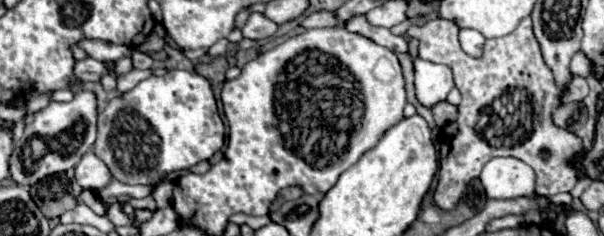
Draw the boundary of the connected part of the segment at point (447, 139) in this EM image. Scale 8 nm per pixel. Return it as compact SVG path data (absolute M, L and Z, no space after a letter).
M436 18L424 26L410 26L408 34L418 38L418 56L422 60L452 68L456 88L462 94L458 120L442 128L444 142L440 146L440 178L434 190L436 206L444 210L456 208L470 180L478 178L484 164L496 156L514 156L530 164L536 174L536 192L542 196L570 192L576 186L578 166L574 162L584 150L582 138L558 128L552 122L552 112L560 104L584 100L588 94L588 82L576 74L572 74L570 84L566 86L554 82L550 68L542 60L530 18L524 18L508 36L486 40L480 58L462 52L458 44L458 26L452 20Z

